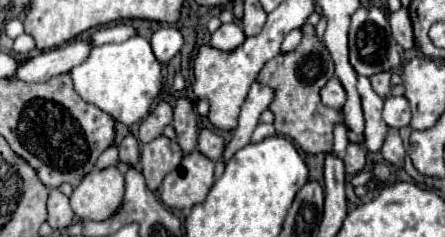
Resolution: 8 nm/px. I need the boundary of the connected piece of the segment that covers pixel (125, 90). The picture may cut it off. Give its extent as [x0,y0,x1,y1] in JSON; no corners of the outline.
[71,36,161,126]

